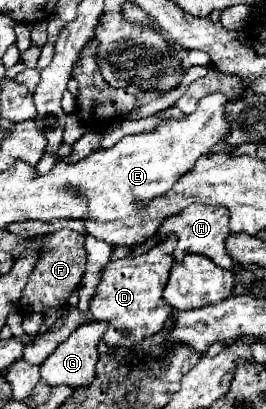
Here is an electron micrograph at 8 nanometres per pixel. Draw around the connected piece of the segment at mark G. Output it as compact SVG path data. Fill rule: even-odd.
M90 322L86 326L80 326L78 330L74 330L70 334L68 340L64 340L54 352L52 356L48 356L48 360L40 366L40 374L42 374L42 380L50 386L60 386L60 384L70 384L70 386L88 386L92 384L96 372L94 372L94 366L98 362L98 344L104 336L104 332L108 330L108 324L106 322Z

